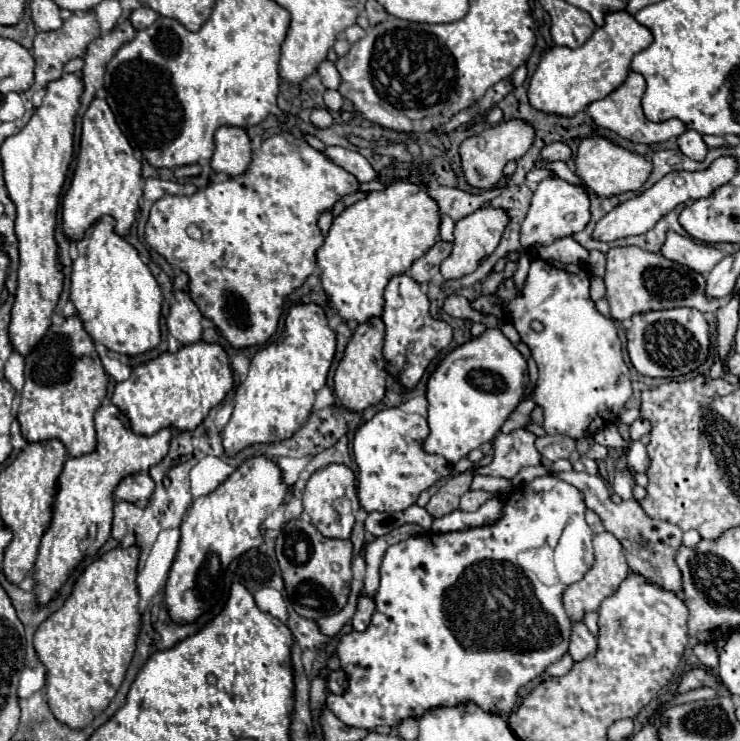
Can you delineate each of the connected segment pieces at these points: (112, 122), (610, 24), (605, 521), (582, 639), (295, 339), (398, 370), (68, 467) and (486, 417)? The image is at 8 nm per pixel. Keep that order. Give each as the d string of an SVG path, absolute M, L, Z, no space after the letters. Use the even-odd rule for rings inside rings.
M94 98L82 118L82 138L78 164L72 184L62 202L64 232L68 238L80 238L100 216L110 214L116 220L116 234L126 236L134 224L138 200L142 196L142 164L122 134L116 118L104 98Z
M626 10L608 12L604 26L598 26L580 48L572 50L568 46L554 46L542 56L538 70L530 78L530 104L536 110L564 116L574 116L576 112L586 110L590 102L606 98L626 80L632 56L648 48L652 40L654 36L650 28L636 22Z
M560 472L556 474L558 478L562 478L564 482L570 482L572 486L578 486L580 490L584 490L584 500L586 500L586 506L590 510L594 510L600 518L602 518L602 526L612 532L624 546L624 552L626 552L626 558L628 558L628 566L632 572L636 574L642 574L644 578L648 578L648 582L652 584L658 584L666 590L680 590L680 570L676 568L676 562L674 562L674 554L678 550L678 546L682 544L682 530L666 520L654 520L650 518L636 500L622 500L620 504L614 504L610 500L610 492L604 484L604 480L600 476L590 476L590 474L584 474L584 472Z
M572 622L572 636L570 636L570 646L568 652L574 658L574 662L594 654L596 650L596 638L590 634L584 622Z
M316 302L296 304L288 310L284 322L286 326L282 336L274 344L268 344L256 352L256 356L250 362L246 380L236 388L234 412L228 424L224 426L224 434L222 434L226 454L236 454L242 448L256 442L278 442L290 438L306 422L316 402L318 390L326 384L326 376L336 352L336 332L328 326L326 312Z
M396 274L390 278L384 290L384 312L382 320L386 324L386 344L384 358L388 360L388 370L392 370L406 390L414 388L428 364L444 350L452 340L452 328L446 322L432 320L428 296L422 292L420 284L410 274Z
M102 404L94 414L98 442L94 452L82 454L78 458L70 456L56 480L56 492L52 502L52 520L42 536L40 554L34 566L36 584L34 590L38 600L46 604L62 582L68 578L70 570L88 554L96 554L98 548L108 540L112 526L112 504L114 488L118 482L134 472L148 472L150 466L158 464L170 448L172 428L162 428L154 436L134 434L128 418L114 404ZM96 524L96 536L90 538L90 526Z
M488 328L440 360L426 384L430 434L422 442L428 454L444 456L456 464L470 450L490 442L508 414L526 392L528 366L516 346L500 332Z

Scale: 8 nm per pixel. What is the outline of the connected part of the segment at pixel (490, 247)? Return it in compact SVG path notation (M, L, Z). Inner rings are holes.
M482 206L476 212L458 220L456 228L454 228L454 248L452 248L450 256L442 262L440 274L446 280L452 280L452 278L462 278L462 276L474 272L480 266L480 262L496 250L508 222L510 222L508 212L504 208L492 208L492 206Z

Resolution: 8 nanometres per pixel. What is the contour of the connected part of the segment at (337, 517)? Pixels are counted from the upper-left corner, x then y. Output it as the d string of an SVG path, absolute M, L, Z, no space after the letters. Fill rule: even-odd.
M328 464L328 466L316 470L306 484L302 504L304 504L304 512L310 516L310 522L326 538L348 540L352 526L356 522L356 514L360 510L360 504L356 498L356 476L354 476L354 472L344 464Z

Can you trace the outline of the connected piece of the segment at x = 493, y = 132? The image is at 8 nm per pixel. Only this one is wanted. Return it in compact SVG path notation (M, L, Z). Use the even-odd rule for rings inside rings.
M520 118L500 122L498 126L486 128L482 134L466 138L462 142L462 146L460 146L462 172L466 176L466 182L470 186L476 186L476 188L492 188L492 186L496 186L504 176L506 162L522 158L528 152L528 148L532 146L534 138L536 138L534 126L530 122L526 122L526 120L520 120Z

